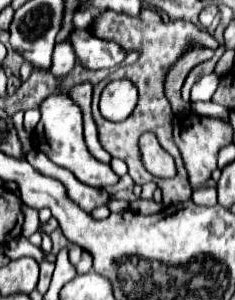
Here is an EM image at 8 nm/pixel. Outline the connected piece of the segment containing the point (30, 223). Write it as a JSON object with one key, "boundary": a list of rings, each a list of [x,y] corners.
{"boundary":[[[26,207],[24,215],[25,220],[22,228],[22,235],[24,235],[24,237],[30,237],[30,235],[32,235],[32,233],[36,233],[36,229],[38,229],[38,211],[36,209]]]}

